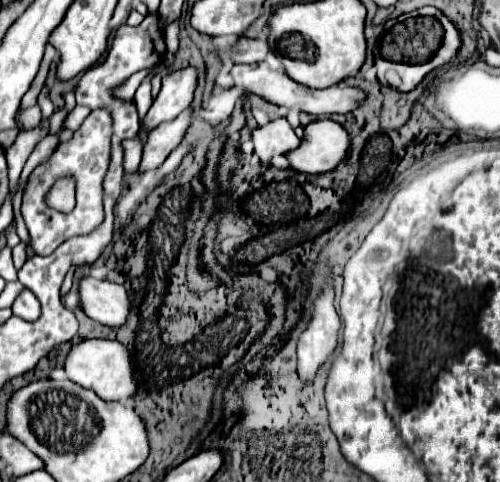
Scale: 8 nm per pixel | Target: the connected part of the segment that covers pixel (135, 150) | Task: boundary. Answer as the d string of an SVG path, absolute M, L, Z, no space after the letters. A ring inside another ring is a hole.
M138 134L138 136L134 136L132 140L124 140L124 142L122 142L122 148L124 148L124 160L122 160L124 172L132 174L132 172L138 168L140 154L142 154L142 142L140 142L140 134Z

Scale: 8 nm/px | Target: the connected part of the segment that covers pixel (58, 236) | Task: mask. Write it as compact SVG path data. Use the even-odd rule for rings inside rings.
M102 108L90 112L84 124L74 132L76 136L72 136L68 142L60 142L52 156L46 162L38 164L28 176L22 198L22 218L30 234L30 246L36 254L48 256L66 238L72 238L74 234L88 234L90 230L94 230L94 226L98 226L98 222L102 222L102 180L110 162L110 132L110 114ZM64 174L76 176L76 208L70 214L56 212L44 204L44 194L58 180L58 176Z

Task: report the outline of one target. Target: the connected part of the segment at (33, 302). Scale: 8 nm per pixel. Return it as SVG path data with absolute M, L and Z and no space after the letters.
M22 290L12 304L12 312L20 318L34 320L40 314L40 306L38 306L38 300L34 298L34 294L30 294L30 290Z

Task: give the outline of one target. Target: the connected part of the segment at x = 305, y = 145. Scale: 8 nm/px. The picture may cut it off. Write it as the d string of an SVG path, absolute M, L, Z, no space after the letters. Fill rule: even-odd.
M316 120L304 128L300 146L286 154L288 166L304 174L324 174L348 154L350 136L332 120Z

